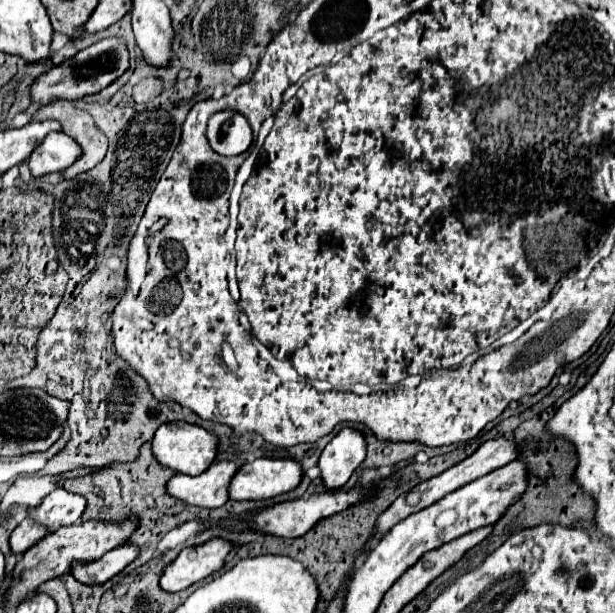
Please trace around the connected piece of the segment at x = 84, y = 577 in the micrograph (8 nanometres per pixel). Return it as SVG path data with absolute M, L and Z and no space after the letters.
M121 545L117 549L107 551L103 557L87 563L73 563L71 575L83 585L103 585L121 573L129 563L139 557L137 545Z

